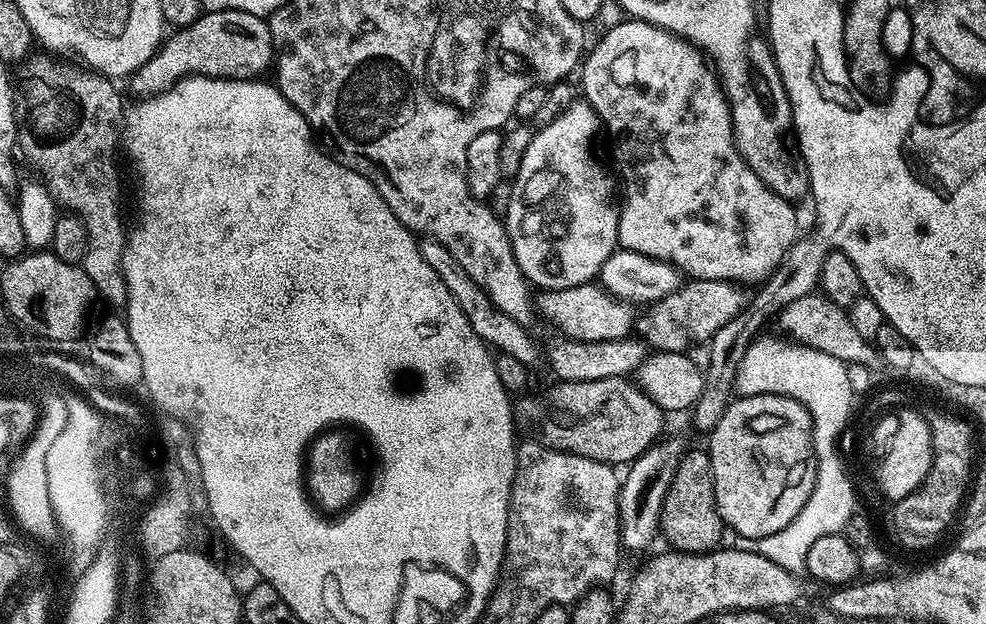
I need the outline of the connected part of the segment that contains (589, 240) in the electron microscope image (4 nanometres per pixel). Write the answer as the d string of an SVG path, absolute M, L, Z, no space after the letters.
M573 102L550 126L539 129L533 135L529 148L521 160L520 169L511 181L512 197L508 200L508 216L506 215L506 227L508 237L514 250L514 258L520 267L520 273L527 278L529 285L540 290L555 290L557 288L573 288L579 284L586 284L595 281L600 274L602 262L610 258L610 254L616 251L620 239L620 208L618 207L618 192L612 189L612 180L604 173L602 165L596 161L596 156L592 153L592 139L596 136L596 131L601 131L602 125L600 117L597 116L592 105L587 102Z

